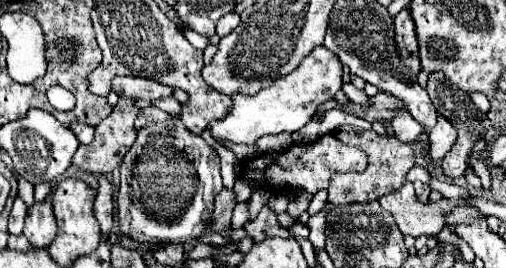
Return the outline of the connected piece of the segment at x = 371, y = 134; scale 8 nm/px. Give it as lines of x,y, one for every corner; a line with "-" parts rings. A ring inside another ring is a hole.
351,125
335,129
333,135
337,135
339,141
343,141
347,145
361,147
367,153
367,159
369,159
367,169
363,173
335,173
333,175
333,179
329,183
329,201
333,205
371,203
385,193
393,193
393,191
403,187
407,171
415,165
415,151
409,145
405,145
403,141
399,141
397,137
391,137
391,135
379,137
373,129
363,131
363,129
351,127

